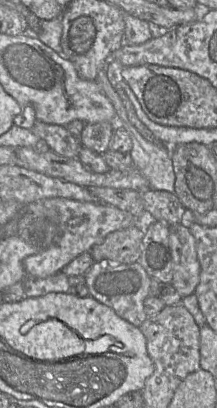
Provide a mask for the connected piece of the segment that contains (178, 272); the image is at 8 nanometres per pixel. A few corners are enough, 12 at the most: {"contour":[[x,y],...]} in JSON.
{"contour":[[188,223],[169,226],[171,285],[181,297],[200,279]]}

